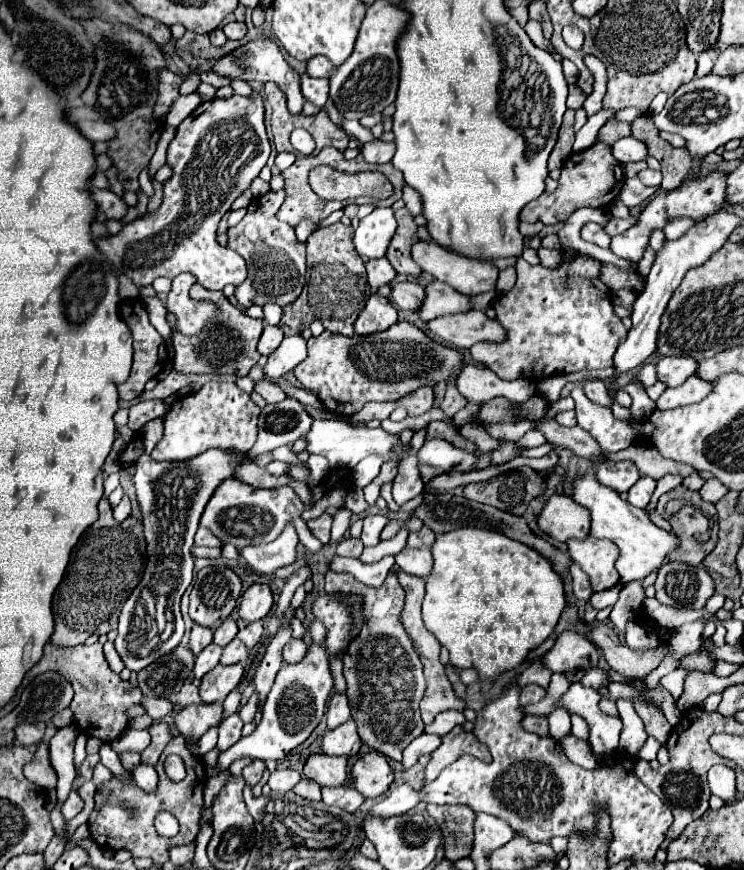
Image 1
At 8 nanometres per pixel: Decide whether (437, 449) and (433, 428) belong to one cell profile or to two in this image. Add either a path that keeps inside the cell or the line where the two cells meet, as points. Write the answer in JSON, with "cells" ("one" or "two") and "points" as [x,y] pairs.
{"cells":"two","points":[[425,441],[430,439],[441,439],[445,440],[445,442],[452,443],[452,445],[456,446],[458,449],[466,450],[470,453],[478,452]]}

